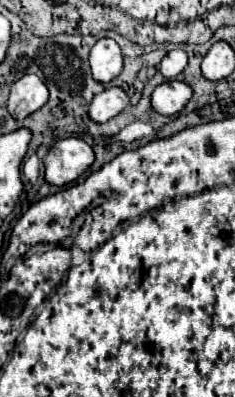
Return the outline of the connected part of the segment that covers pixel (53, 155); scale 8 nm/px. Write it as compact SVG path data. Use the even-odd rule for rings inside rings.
M79 137L57 141L45 157L45 179L51 185L63 187L77 181L95 161L91 145Z

